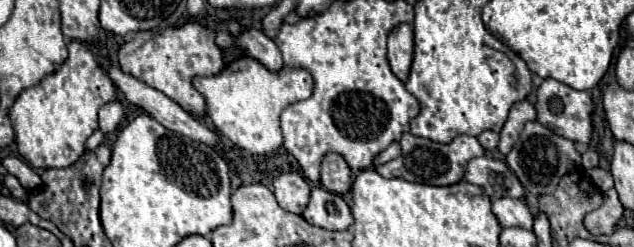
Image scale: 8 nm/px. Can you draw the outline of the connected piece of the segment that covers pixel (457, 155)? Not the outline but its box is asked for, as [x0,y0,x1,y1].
[375,133,487,185]

